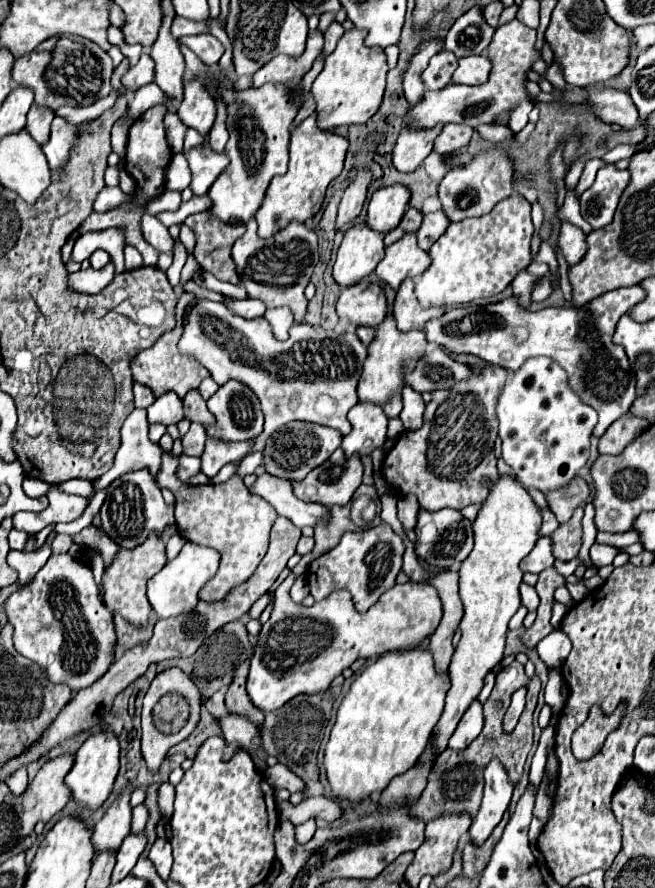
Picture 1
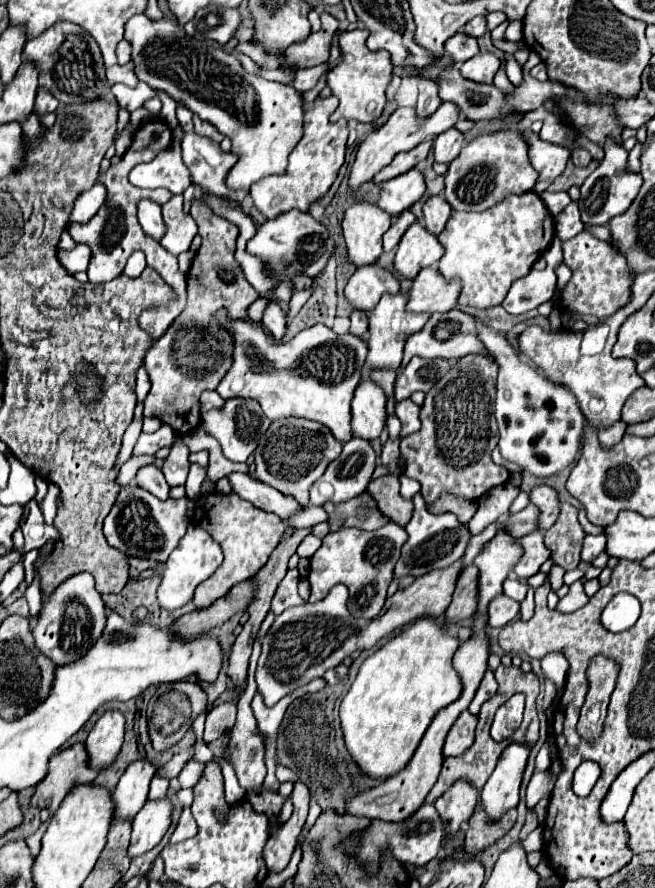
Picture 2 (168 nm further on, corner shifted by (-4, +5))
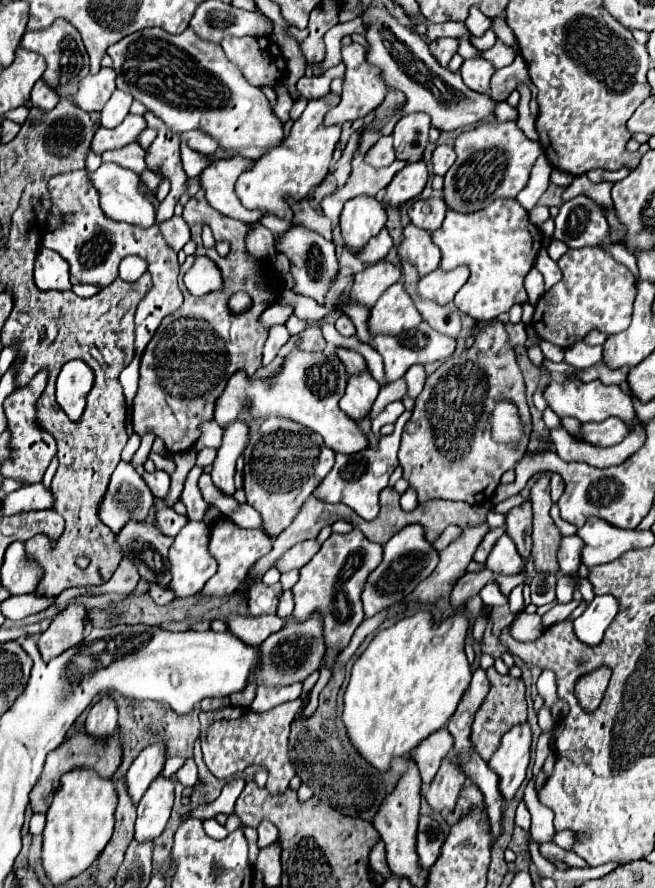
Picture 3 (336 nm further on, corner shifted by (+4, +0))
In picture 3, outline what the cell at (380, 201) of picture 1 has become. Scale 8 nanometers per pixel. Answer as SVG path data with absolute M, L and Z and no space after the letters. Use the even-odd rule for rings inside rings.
M424 161L408 163L402 171L396 173L396 177L388 183L384 193L384 205L386 207L400 207L402 203L414 199L422 193L424 185L428 181L428 171Z

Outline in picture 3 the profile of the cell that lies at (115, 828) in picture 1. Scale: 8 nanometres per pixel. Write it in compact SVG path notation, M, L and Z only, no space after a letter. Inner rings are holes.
M154 743L150 747L146 747L130 765L128 773L126 773L126 789L128 795L132 799L134 805L140 803L144 791L150 787L152 779L156 779L164 767L164 745L162 743Z

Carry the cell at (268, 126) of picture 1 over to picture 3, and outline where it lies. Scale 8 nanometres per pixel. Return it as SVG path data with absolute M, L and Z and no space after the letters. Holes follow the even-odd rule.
M160 27L140 29L108 47L108 55L114 59L116 87L122 91L130 91L136 101L140 101L148 111L160 117L172 131L184 133L188 129L200 129L212 139L216 139L220 147L234 147L234 149L244 147L274 149L282 145L284 123L276 117L262 89L252 87L244 79L240 69L226 59L222 47L202 41L192 29L186 29L180 35L166 33Z

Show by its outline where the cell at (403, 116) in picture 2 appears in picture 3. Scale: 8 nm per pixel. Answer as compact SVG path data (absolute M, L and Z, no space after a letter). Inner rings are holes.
M384 135L378 139L378 143L374 143L370 149L368 149L368 155L364 155L364 161L368 165L376 165L376 167L382 167L382 165L390 165L394 161L394 151L392 151L392 135Z

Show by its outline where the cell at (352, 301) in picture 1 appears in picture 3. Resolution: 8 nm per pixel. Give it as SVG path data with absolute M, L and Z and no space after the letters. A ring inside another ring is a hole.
M378 261L376 265L368 265L364 271L354 275L354 285L352 285L350 297L356 303L372 307L378 301L378 297L398 279L400 279L400 269L396 265Z

